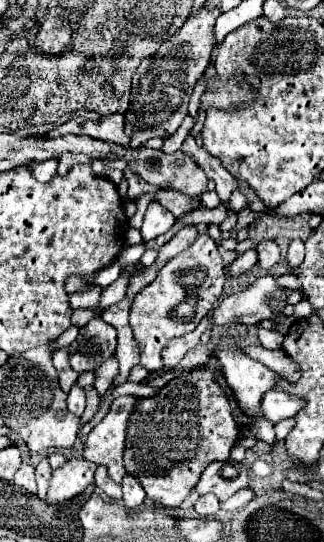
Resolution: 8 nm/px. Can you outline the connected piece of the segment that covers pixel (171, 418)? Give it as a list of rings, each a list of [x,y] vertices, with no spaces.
[[[209,356],[209,360],[203,366],[179,374],[177,378],[169,380],[163,388],[159,388],[155,396],[139,398],[139,402],[133,408],[133,414],[127,424],[123,466],[127,474],[139,480],[145,494],[155,504],[161,504],[165,508],[177,508],[195,490],[201,472],[215,460],[229,460],[231,448],[241,438],[241,426],[235,422],[229,398],[215,378],[219,372],[221,372],[219,360]]]

